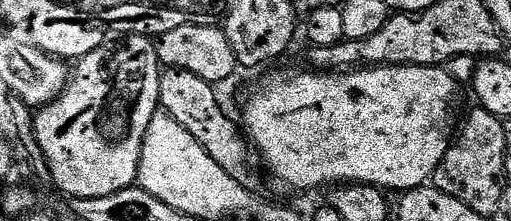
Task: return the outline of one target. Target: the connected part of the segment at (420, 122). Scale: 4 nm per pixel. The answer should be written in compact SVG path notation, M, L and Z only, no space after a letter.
M397 64L364 66L358 70L306 71L296 76L265 77L248 94L243 108L241 124L246 139L258 155L259 152L263 155L281 183L303 192L328 186L371 185L382 190L392 188L396 194L402 194L424 187L434 177L441 158L451 149L460 119L461 85L447 73L446 67Z

